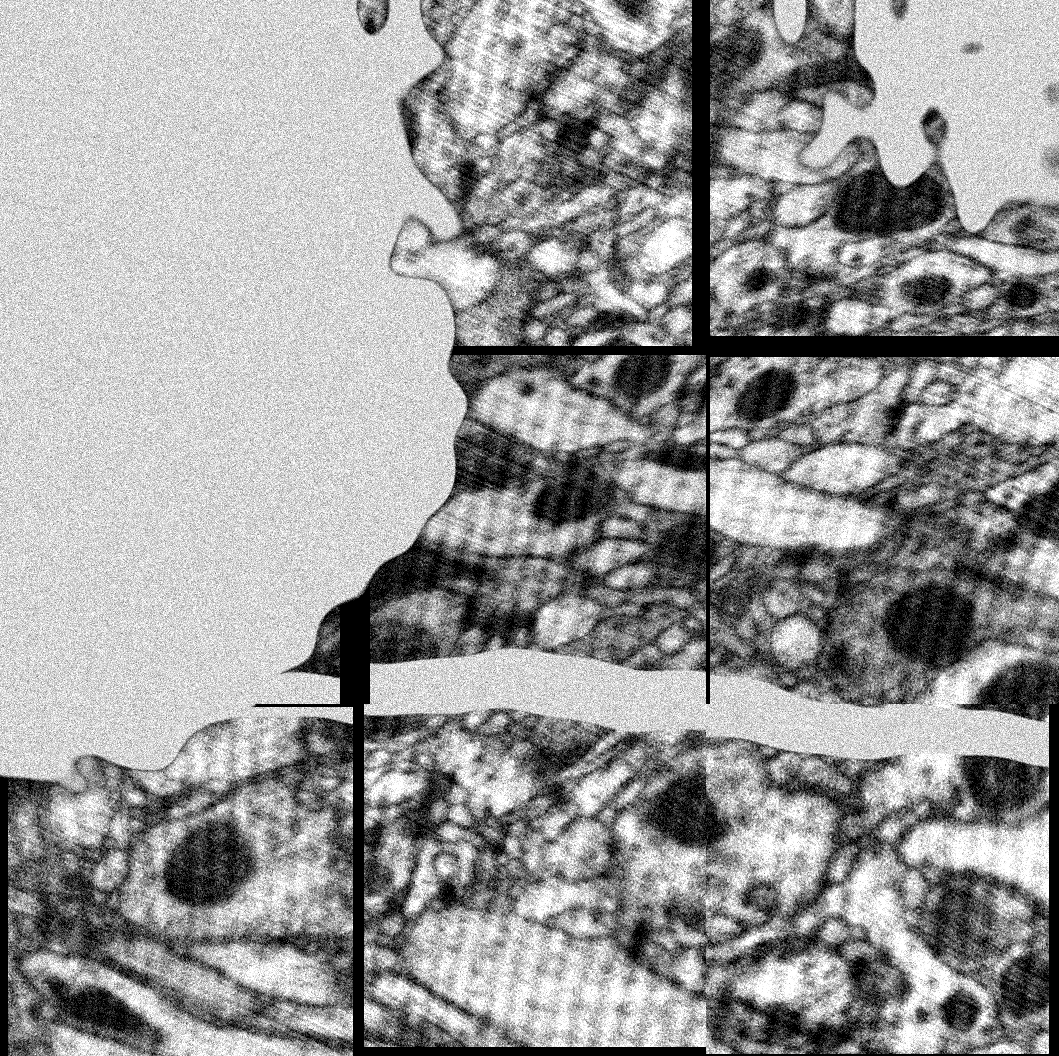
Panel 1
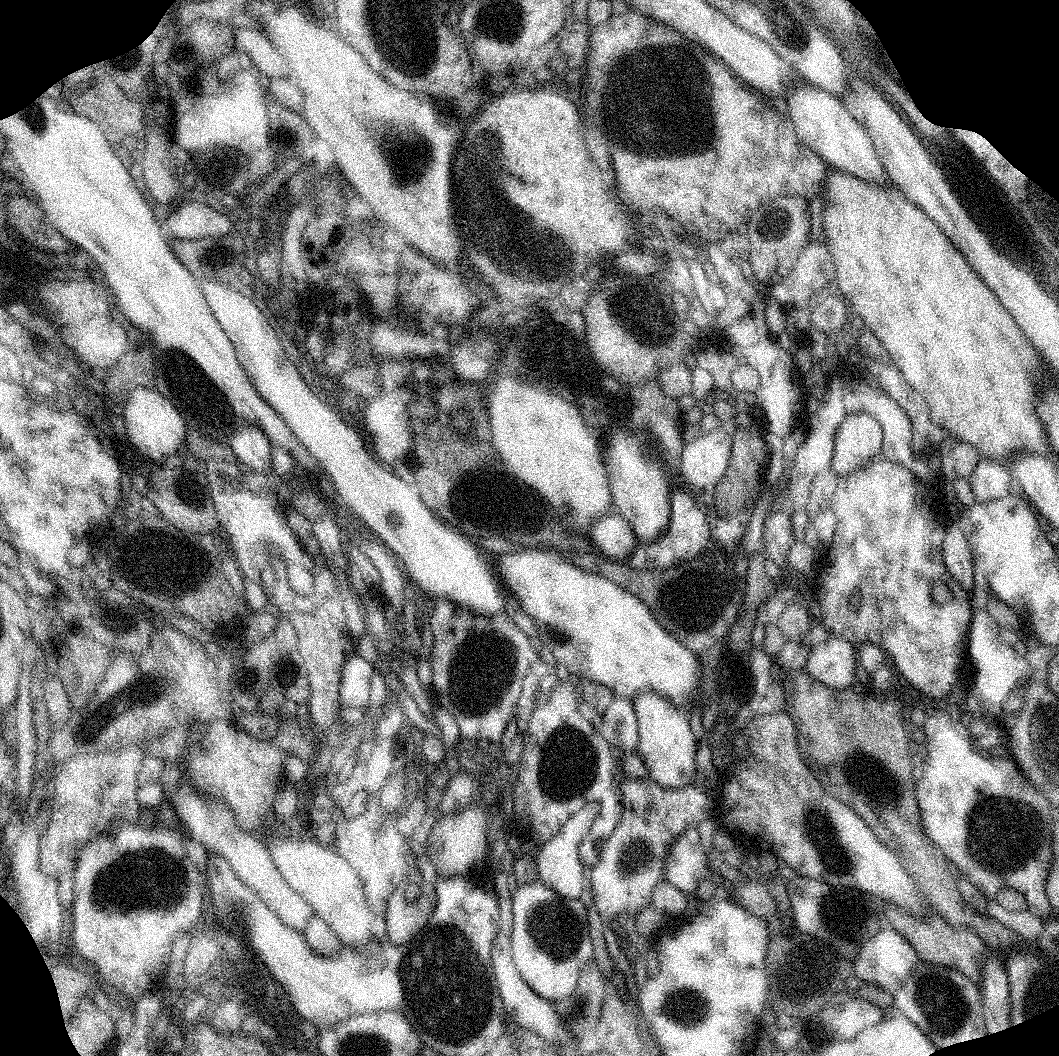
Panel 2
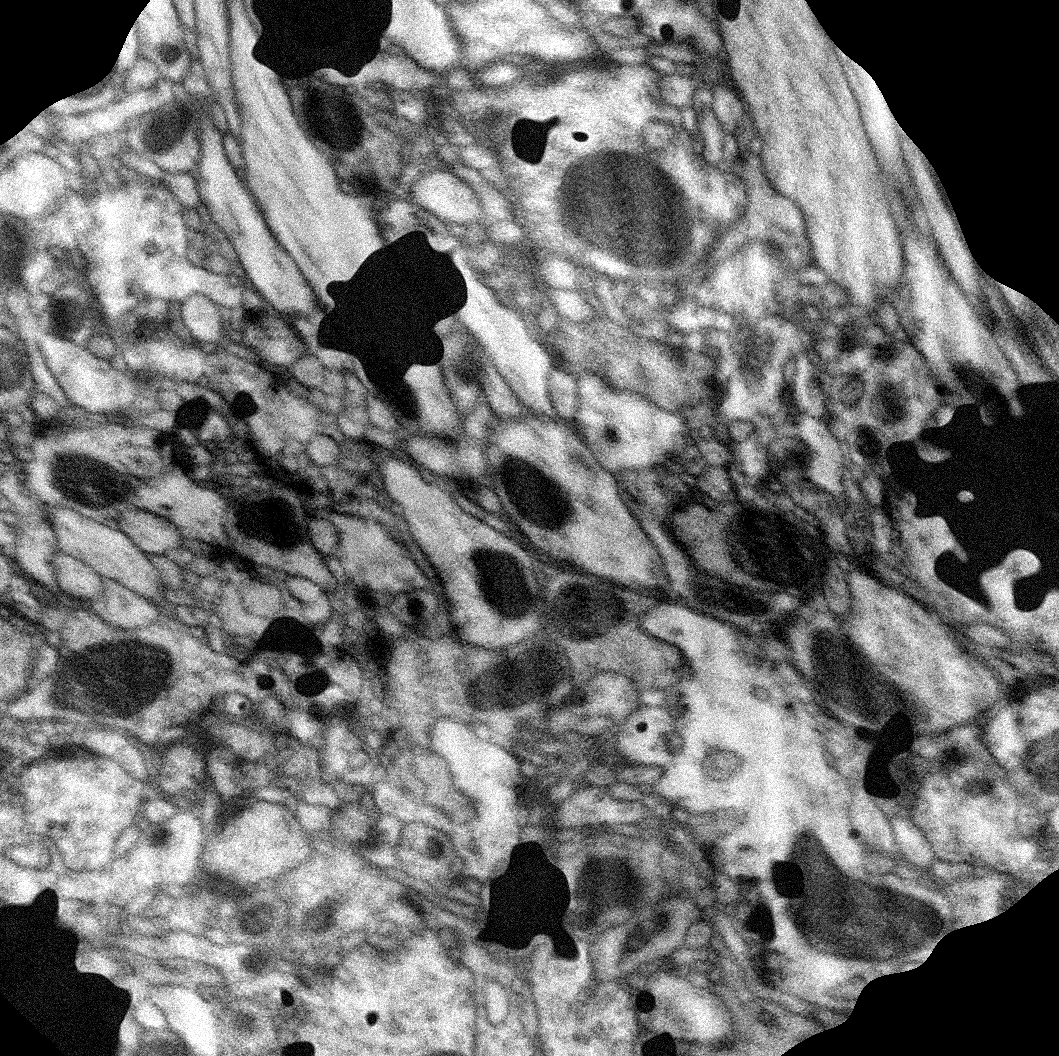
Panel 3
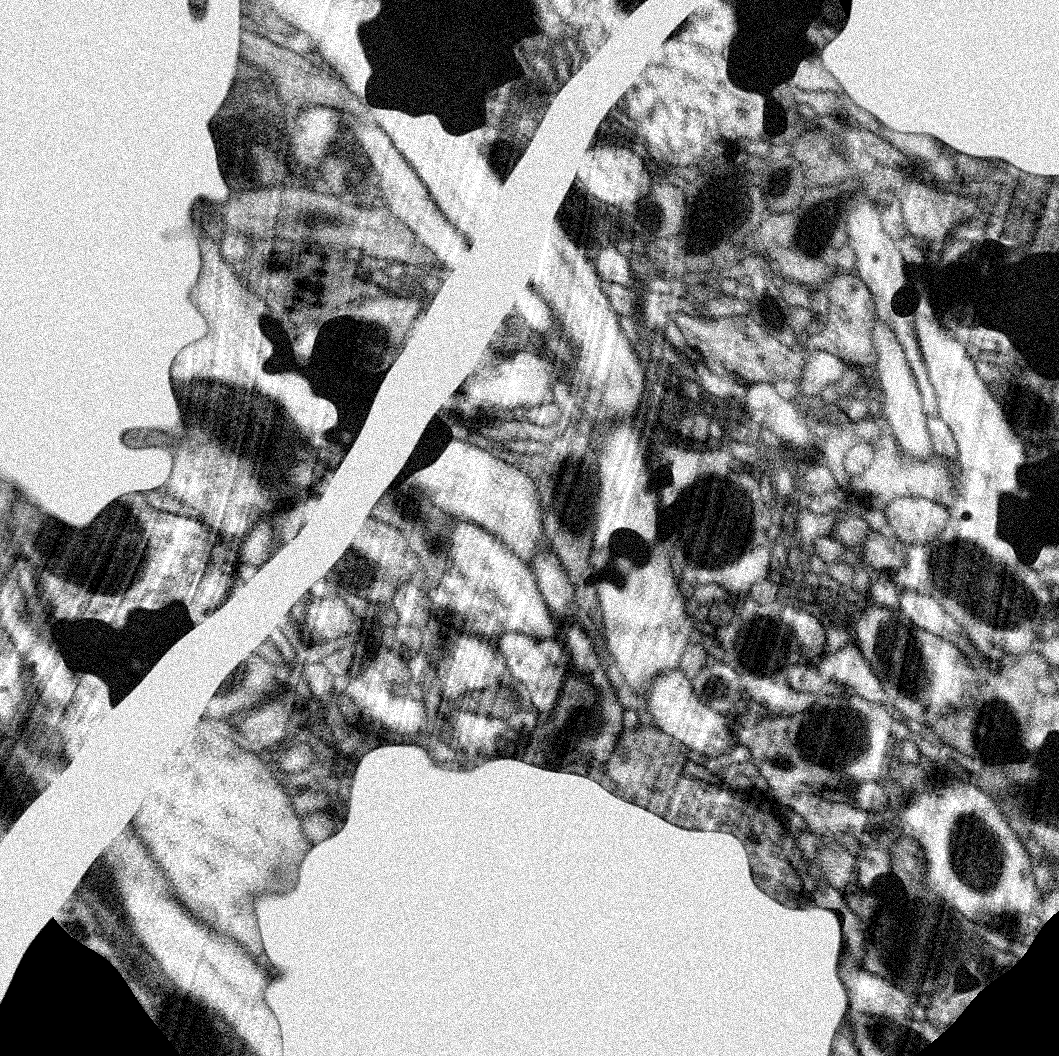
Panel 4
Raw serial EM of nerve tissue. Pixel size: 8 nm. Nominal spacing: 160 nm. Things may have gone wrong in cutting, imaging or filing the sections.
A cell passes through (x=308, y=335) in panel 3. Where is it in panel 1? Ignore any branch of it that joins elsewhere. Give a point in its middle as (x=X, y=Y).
(x=769, y=453)

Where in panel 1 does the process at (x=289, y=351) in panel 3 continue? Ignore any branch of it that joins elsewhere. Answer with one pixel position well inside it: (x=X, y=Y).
(x=868, y=420)

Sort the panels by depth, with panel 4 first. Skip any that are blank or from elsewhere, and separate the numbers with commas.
4, 2, 1, 3

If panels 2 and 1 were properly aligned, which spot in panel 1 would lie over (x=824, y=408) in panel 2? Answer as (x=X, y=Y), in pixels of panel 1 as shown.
(x=558, y=827)

